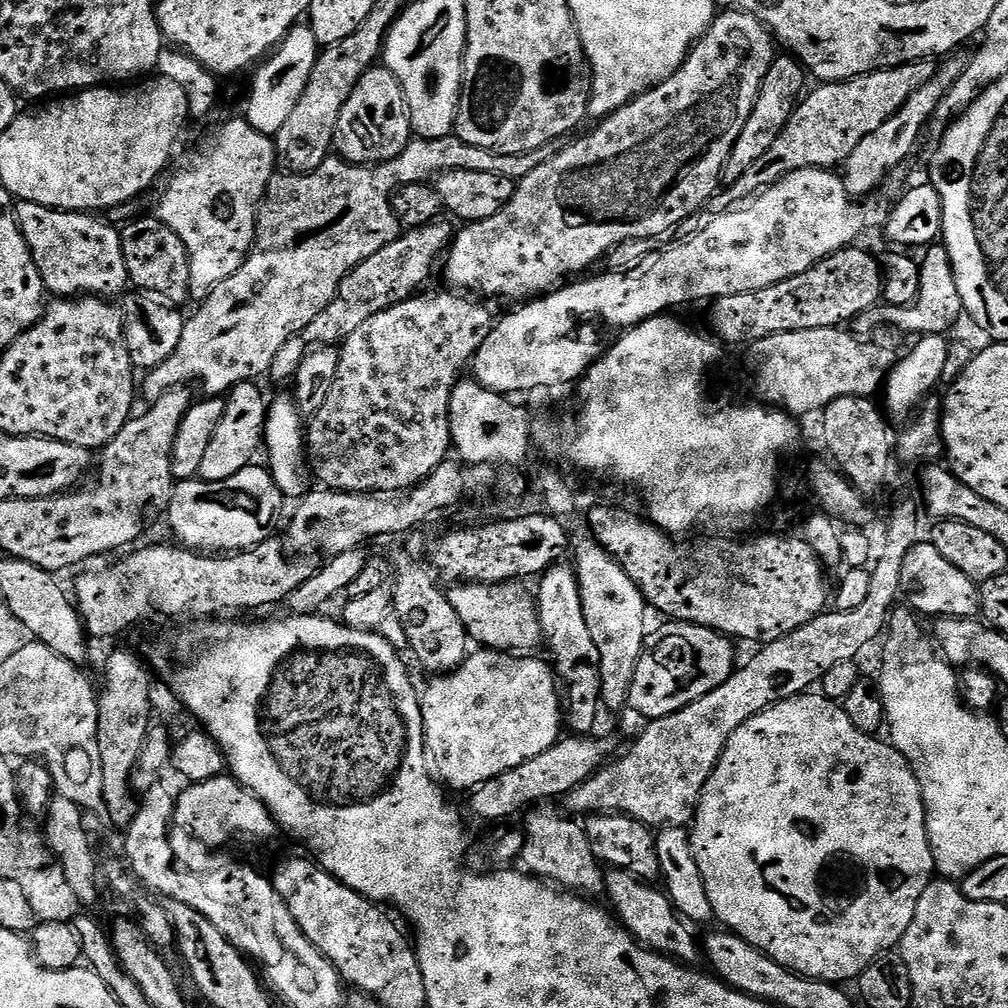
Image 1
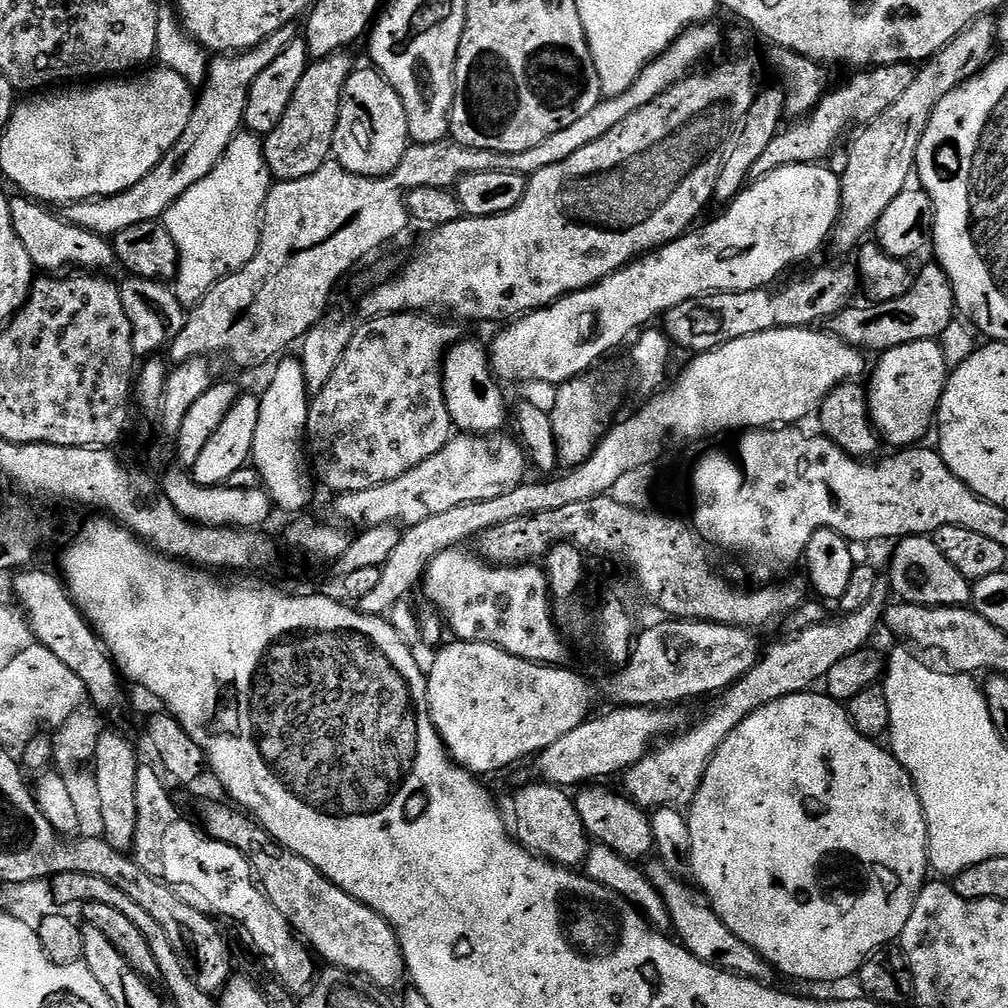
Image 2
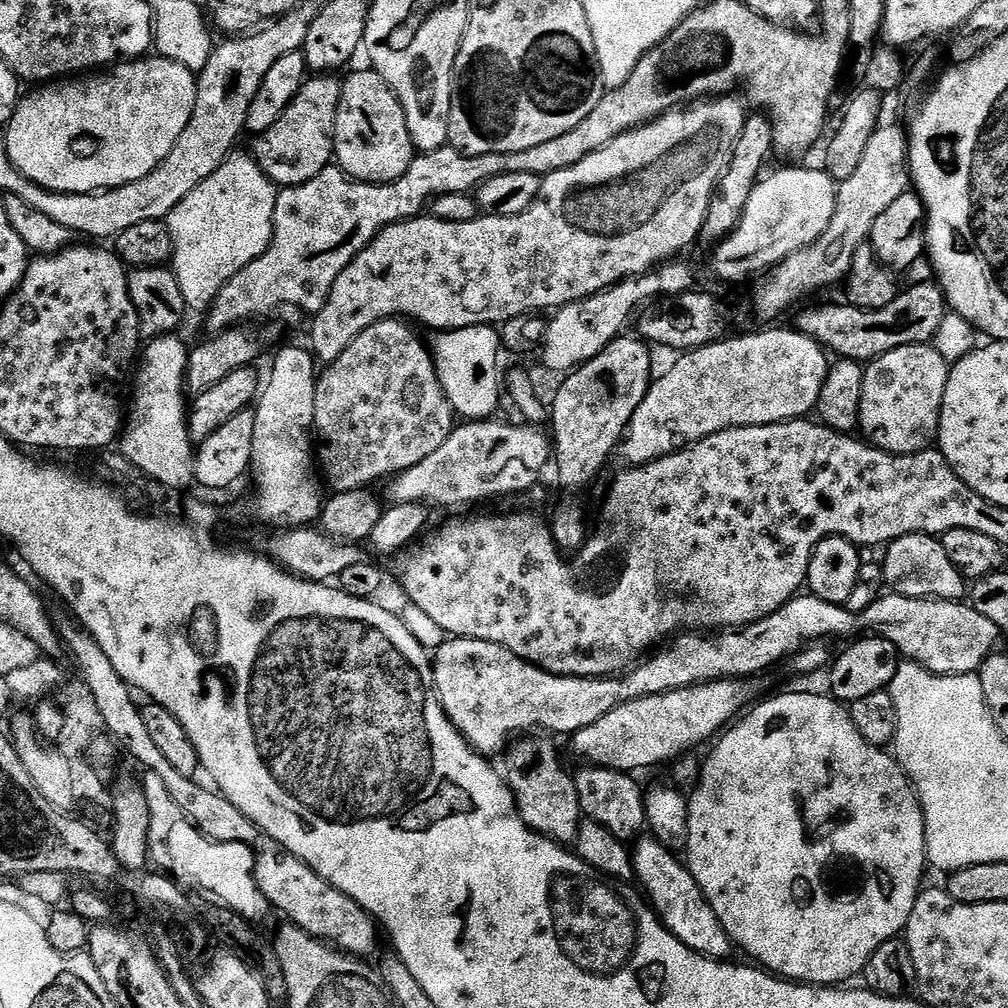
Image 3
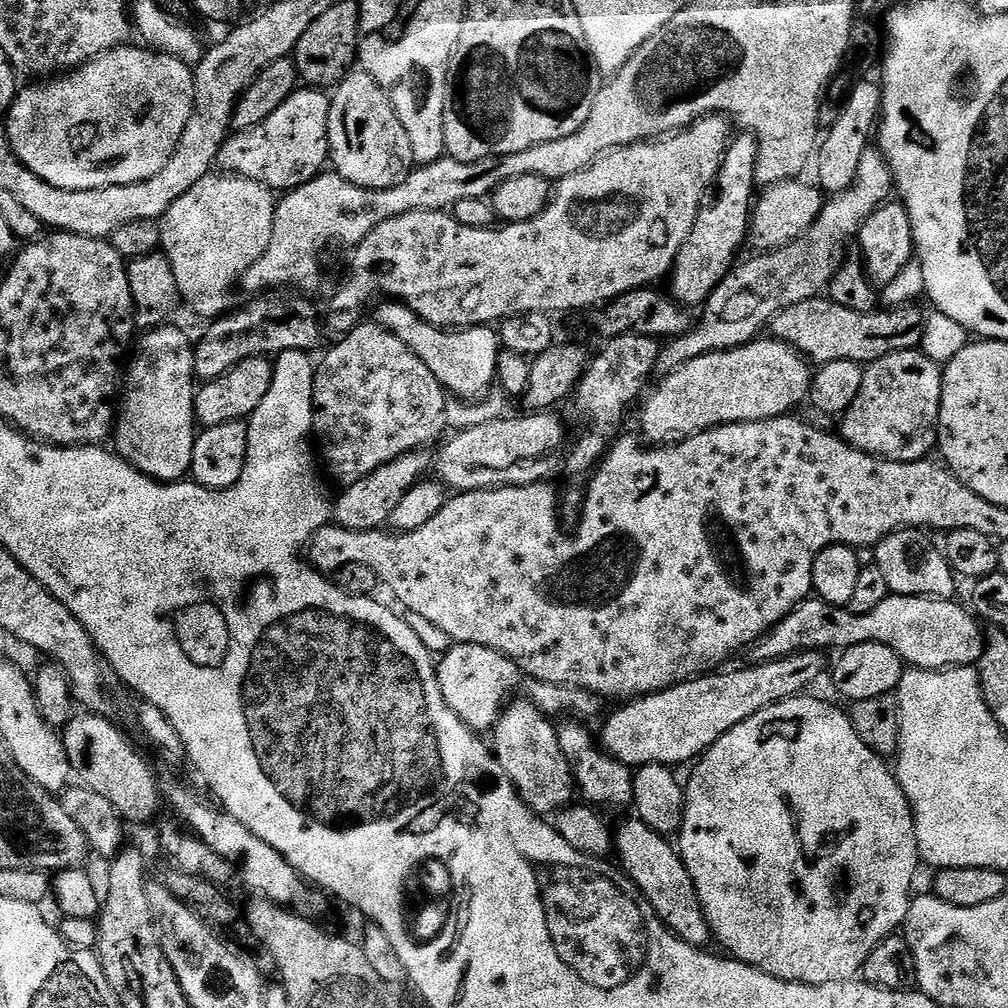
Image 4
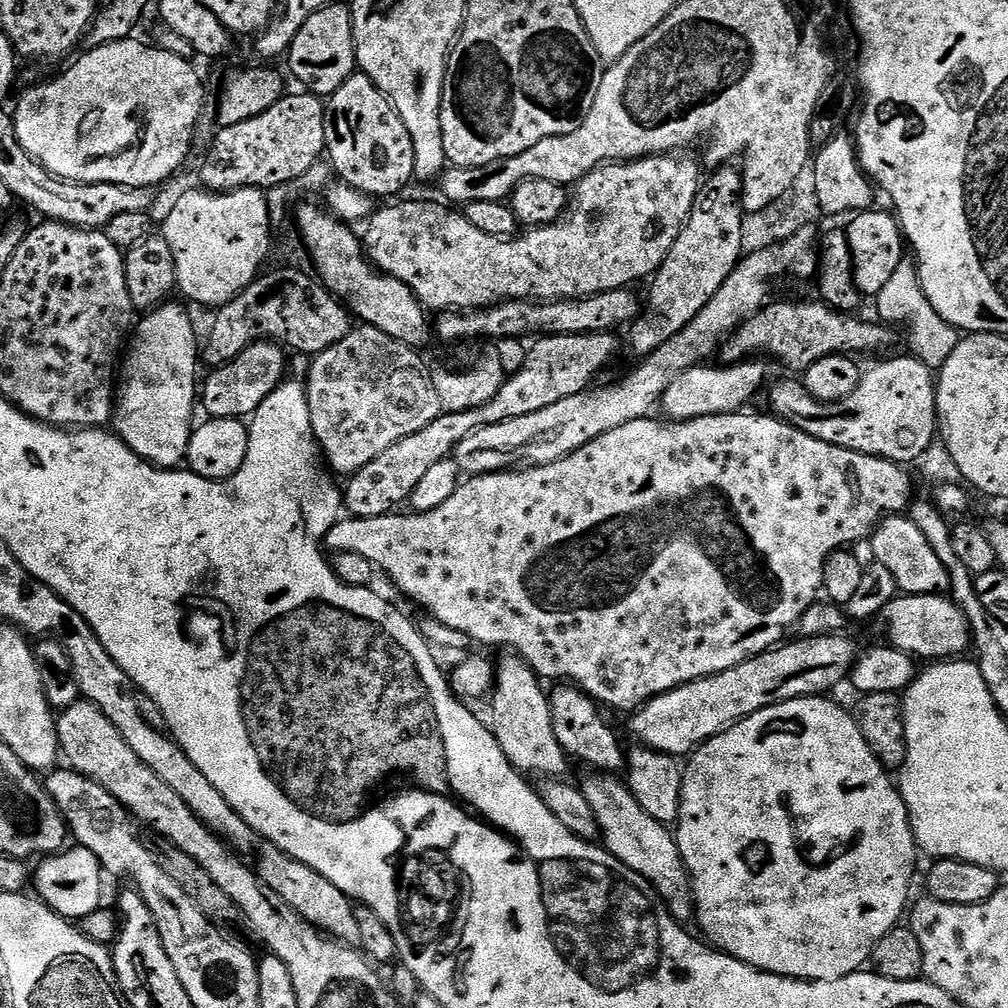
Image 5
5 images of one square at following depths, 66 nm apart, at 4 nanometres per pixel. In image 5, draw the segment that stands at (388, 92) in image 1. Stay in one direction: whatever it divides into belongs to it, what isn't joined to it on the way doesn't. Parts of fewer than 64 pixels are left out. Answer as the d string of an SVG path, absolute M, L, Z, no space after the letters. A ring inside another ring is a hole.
M353 74L353 76L327 101L326 115L328 117L328 125L326 126L326 156L334 169L335 175L339 177L343 183L349 184L350 187L357 188L358 191L364 192L373 198L379 198L379 196L392 196L388 198L399 197L401 195L399 192L407 186L408 180L411 181L413 179L414 142L410 142L410 134L406 134L406 126L402 122L400 115L392 109L392 104L389 102L388 97L380 93L378 86L374 86L374 82L368 76Z

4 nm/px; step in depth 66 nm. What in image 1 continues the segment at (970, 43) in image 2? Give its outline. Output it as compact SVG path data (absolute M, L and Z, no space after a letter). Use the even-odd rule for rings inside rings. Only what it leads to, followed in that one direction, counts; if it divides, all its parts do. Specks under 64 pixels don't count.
M960 54L949 55L937 67L936 73L920 88L914 90L894 115L886 122L882 122L882 126L878 126L878 130L874 130L872 134L866 134L866 138L862 138L862 142L858 142L858 146L854 146L854 150L842 165L842 179L851 196L854 198L871 197L875 193L872 191L883 182L884 176L890 175L911 154L920 138L920 131L923 130L924 123L928 119L930 121L933 119L941 98L950 90L952 83L964 73L965 67L965 57L960 57Z

